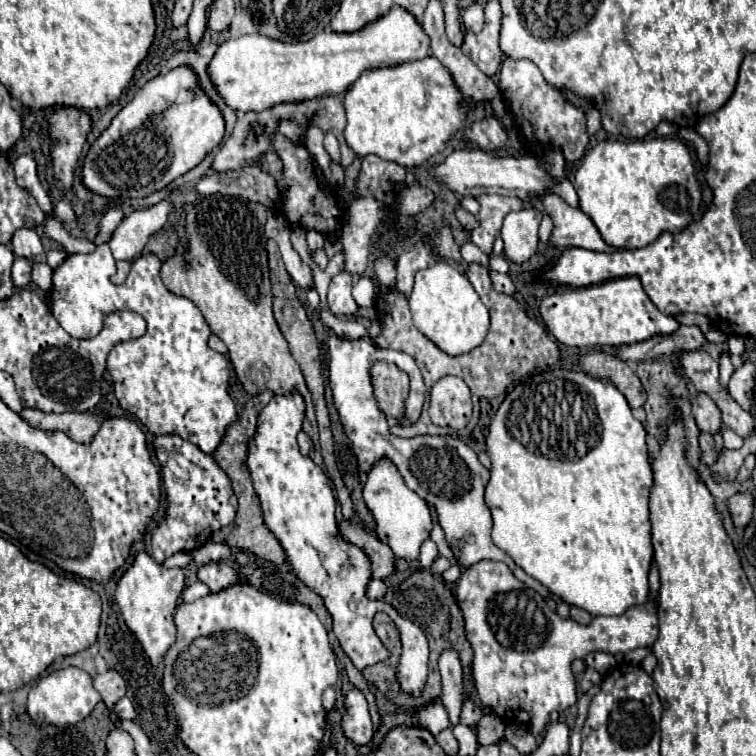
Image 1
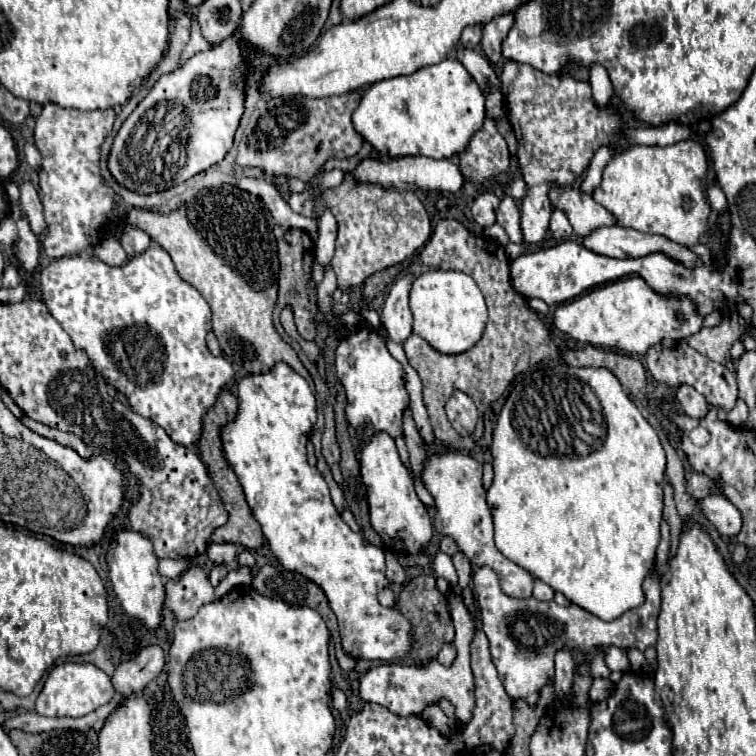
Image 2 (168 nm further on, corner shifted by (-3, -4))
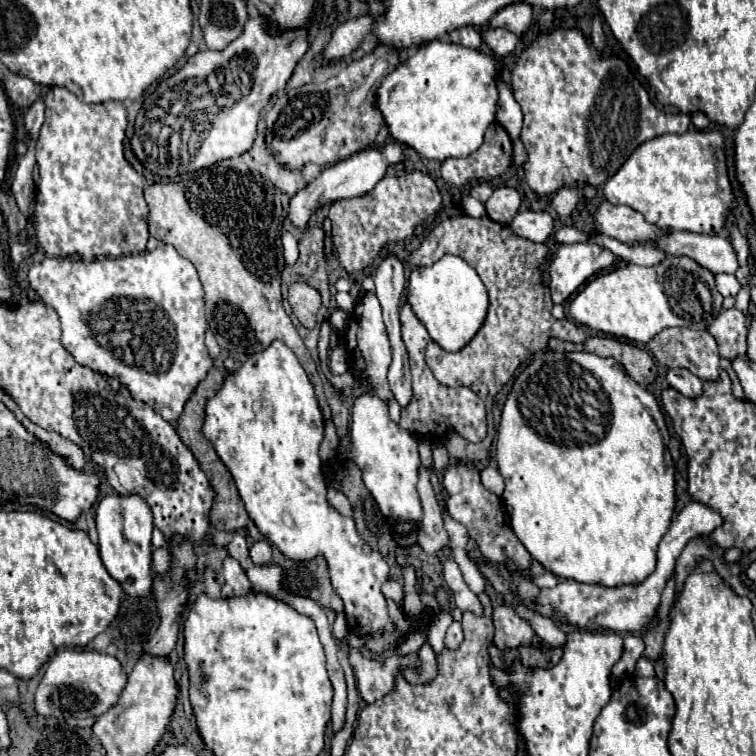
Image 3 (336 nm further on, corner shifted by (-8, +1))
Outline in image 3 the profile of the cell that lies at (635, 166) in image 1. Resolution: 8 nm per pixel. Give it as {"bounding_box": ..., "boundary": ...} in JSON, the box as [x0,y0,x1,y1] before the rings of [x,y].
{"bounding_box":[604,129,736,235],"boundary":[[[688,129],[682,135],[662,135],[642,143],[618,169],[614,177],[604,183],[604,195],[612,205],[626,205],[634,211],[640,211],[648,223],[654,223],[662,229],[674,231],[692,231],[698,235],[716,235],[728,223],[728,213],[736,209],[736,197],[728,179],[728,165],[724,153],[724,137],[714,129]]]}

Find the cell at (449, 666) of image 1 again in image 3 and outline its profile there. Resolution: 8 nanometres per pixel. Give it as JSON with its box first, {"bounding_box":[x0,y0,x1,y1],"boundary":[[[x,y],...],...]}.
{"bounding_box":[444,621,464,649],"boundary":[[[452,621],[452,625],[450,625],[448,631],[446,631],[446,639],[444,639],[446,647],[448,647],[448,649],[458,649],[460,643],[462,643],[462,639],[464,639],[464,635],[462,635],[462,625],[460,625],[458,621]]]}

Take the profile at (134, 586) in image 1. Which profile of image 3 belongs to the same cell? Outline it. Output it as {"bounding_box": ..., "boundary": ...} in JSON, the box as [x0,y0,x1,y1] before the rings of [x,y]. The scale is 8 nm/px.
{"bounding_box":[96,495,152,597],"boundary":[[[104,495],[96,503],[96,531],[100,557],[108,573],[122,583],[124,591],[132,597],[150,595],[152,589],[152,511],[140,495]]]}

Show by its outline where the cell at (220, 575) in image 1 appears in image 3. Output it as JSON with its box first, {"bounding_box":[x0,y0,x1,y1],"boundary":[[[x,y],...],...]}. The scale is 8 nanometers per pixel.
{"bounding_box":[220,555,252,597],"boundary":[[[230,555],[224,559],[222,571],[220,571],[220,585],[222,585],[222,597],[240,597],[252,591],[250,581],[242,571],[240,563]]]}

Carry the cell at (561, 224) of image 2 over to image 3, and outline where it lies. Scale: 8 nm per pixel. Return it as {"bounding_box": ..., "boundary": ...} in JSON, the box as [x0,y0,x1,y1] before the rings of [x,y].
{"bounding_box":[550,185,596,217],"boundary":[[[586,185],[584,189],[564,187],[564,189],[558,189],[558,191],[552,195],[550,205],[554,207],[554,211],[556,211],[560,217],[568,217],[568,215],[574,211],[576,203],[578,203],[582,197],[592,199],[594,195],[596,195],[596,191],[594,191],[594,187],[590,187],[590,185]]]}

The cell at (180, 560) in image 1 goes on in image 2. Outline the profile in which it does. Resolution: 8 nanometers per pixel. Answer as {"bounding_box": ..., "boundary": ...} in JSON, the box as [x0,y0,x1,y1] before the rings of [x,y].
{"bounding_box":[159,558,191,580],"boundary":[[[173,558],[173,560],[159,560],[159,574],[167,580],[179,578],[191,564],[185,558]]]}

